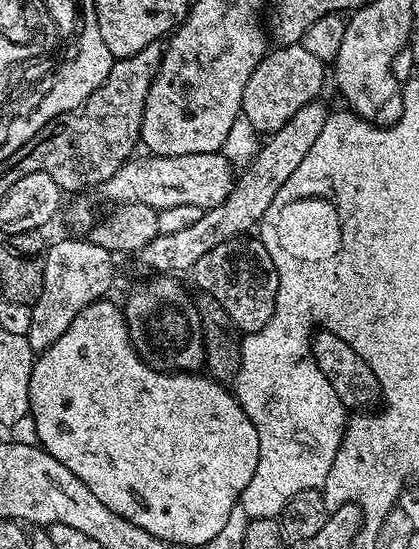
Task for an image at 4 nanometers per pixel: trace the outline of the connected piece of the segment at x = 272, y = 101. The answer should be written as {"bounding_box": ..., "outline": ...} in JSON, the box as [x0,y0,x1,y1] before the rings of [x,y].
{"bounding_box":[241,43,325,134],"outline":[[[302,43],[272,47],[257,70],[249,74],[249,82],[245,82],[241,115],[249,122],[251,132],[270,134],[281,130],[281,126],[285,126],[285,122],[289,122],[289,118],[301,110],[301,106],[320,99],[323,70],[325,64],[309,54]]]}

